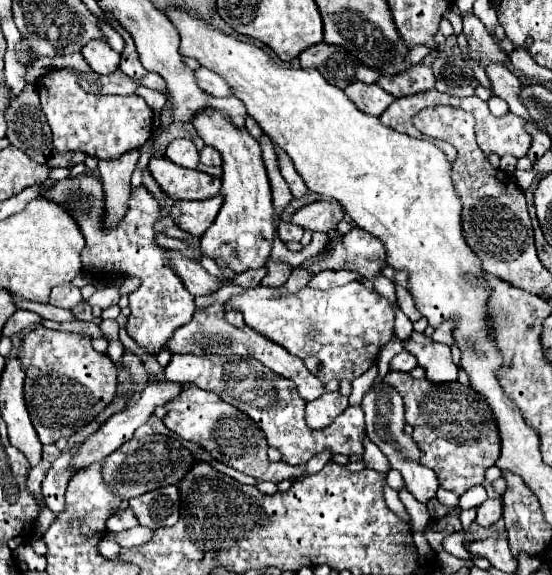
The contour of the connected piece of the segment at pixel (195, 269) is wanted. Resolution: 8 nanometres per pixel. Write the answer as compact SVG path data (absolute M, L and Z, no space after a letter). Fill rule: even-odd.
M169 251L169 259L173 265L173 271L181 277L181 281L185 283L185 289L191 295L211 295L221 287L221 281L209 275L201 267L201 263L189 257L183 257L179 251Z

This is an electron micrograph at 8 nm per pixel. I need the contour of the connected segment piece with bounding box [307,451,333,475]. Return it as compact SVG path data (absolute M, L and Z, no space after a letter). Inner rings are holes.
M321 451L321 455L315 455L309 463L307 463L307 473L313 475L313 473L319 473L333 457L333 451Z

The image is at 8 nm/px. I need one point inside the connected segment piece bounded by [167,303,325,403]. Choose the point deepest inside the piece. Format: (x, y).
(208, 332)

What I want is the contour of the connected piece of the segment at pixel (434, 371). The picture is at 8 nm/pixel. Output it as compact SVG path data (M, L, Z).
M413 331L409 339L403 341L403 349L413 353L419 365L427 371L427 379L433 383L457 381L459 367L451 361L451 349L443 343L435 343L431 337Z

